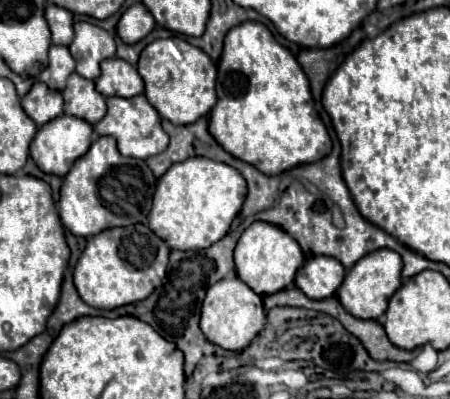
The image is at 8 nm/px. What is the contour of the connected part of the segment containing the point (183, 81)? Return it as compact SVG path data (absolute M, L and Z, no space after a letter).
M180 37L156 39L140 55L138 73L146 85L146 99L162 119L174 125L190 125L200 117L206 117L216 105L216 65L202 53L202 49L190 45Z

